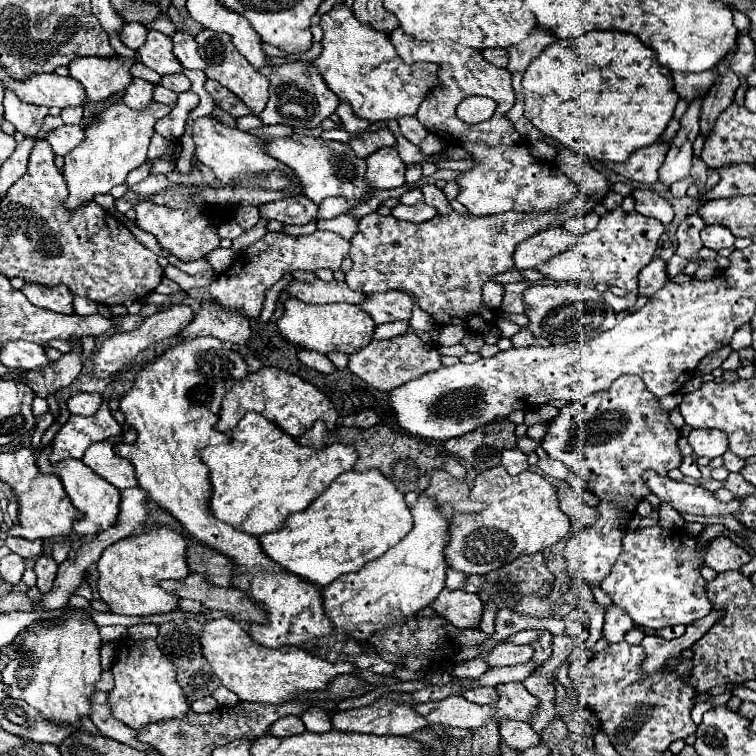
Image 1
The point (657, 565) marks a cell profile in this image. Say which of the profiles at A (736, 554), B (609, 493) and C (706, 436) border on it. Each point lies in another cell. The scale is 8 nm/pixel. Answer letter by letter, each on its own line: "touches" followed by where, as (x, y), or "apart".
A: touches (706, 553)
B: touches (615, 559)
C: apart

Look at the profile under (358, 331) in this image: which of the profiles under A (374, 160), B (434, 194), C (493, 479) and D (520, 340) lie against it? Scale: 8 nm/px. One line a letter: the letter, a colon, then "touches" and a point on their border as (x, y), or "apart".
A: apart
B: apart
C: apart
D: apart

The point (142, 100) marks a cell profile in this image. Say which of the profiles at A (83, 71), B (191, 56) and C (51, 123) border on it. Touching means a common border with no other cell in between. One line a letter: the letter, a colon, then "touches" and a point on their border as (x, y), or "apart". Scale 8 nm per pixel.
A: touches (128, 84)
B: apart
C: apart

